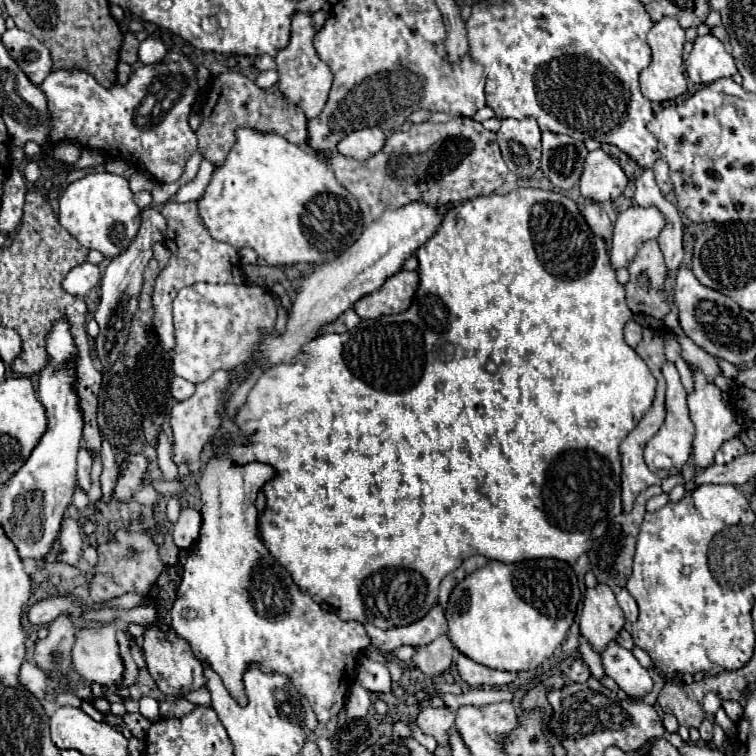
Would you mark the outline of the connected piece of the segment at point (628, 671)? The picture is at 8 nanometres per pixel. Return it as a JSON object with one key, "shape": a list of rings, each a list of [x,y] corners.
{"shape":[[[609,642],[607,648],[601,652],[601,664],[605,668],[605,674],[613,678],[627,696],[641,698],[651,692],[653,680],[647,668],[639,664],[631,650],[619,646],[617,642]]]}

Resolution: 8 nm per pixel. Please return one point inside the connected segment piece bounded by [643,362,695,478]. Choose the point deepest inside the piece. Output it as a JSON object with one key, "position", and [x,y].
{"position":[674,438]}

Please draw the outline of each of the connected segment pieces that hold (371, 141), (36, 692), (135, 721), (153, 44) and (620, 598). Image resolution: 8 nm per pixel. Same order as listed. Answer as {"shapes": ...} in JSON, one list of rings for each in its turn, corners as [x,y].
{"shapes":[[[[363,128],[347,134],[337,144],[337,150],[343,156],[351,156],[355,160],[369,160],[383,148],[383,144],[385,144],[385,134],[381,128]]],[[[25,662],[19,674],[21,684],[37,698],[43,700],[45,698],[45,690],[47,690],[47,674],[33,662]]],[[[135,712],[135,714],[125,714],[123,718],[121,718],[121,722],[123,722],[123,726],[135,736],[135,738],[143,738],[145,736],[145,732],[147,732],[147,728],[151,726],[151,720],[147,720],[143,714],[139,714],[139,712]]],[[[145,38],[139,46],[139,60],[145,65],[157,64],[165,58],[167,48],[161,40]]],[[[625,588],[617,594],[617,602],[619,602],[621,610],[625,612],[625,618],[627,618],[629,622],[635,622],[635,620],[637,620],[637,604],[635,604],[633,596],[631,596]]]]}

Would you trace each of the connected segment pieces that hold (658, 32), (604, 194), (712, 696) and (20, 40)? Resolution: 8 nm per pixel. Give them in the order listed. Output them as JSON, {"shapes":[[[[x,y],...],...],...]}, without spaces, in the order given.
{"shapes":[[[[663,18],[659,20],[651,32],[647,34],[647,44],[651,48],[651,64],[641,72],[641,92],[651,102],[665,102],[671,98],[681,96],[687,92],[687,80],[681,72],[681,56],[683,56],[683,44],[685,44],[685,30],[679,26],[677,20]]],[[[603,150],[589,152],[583,176],[579,180],[581,196],[587,202],[613,202],[623,194],[629,178],[621,166],[611,160]]],[[[709,692],[709,694],[703,698],[703,710],[705,710],[705,714],[707,714],[709,720],[713,720],[715,712],[721,708],[721,704],[723,704],[723,698],[721,698],[717,692]]],[[[19,28],[5,30],[3,46],[11,54],[11,58],[15,56],[15,62],[33,84],[41,84],[51,74],[53,62],[49,50],[33,34]]]]}

